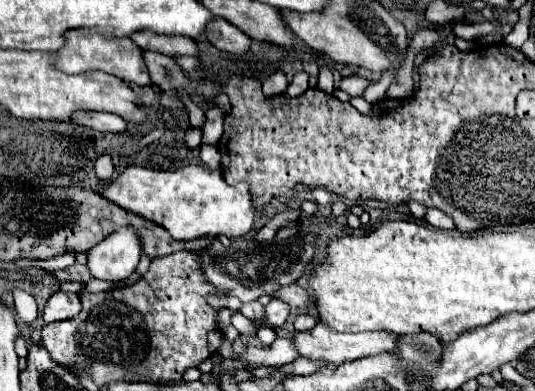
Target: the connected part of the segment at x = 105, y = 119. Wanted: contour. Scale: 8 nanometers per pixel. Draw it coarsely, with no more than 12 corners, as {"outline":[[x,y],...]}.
{"outline":[[79,112],[73,124],[121,134],[129,128],[111,112]]}

